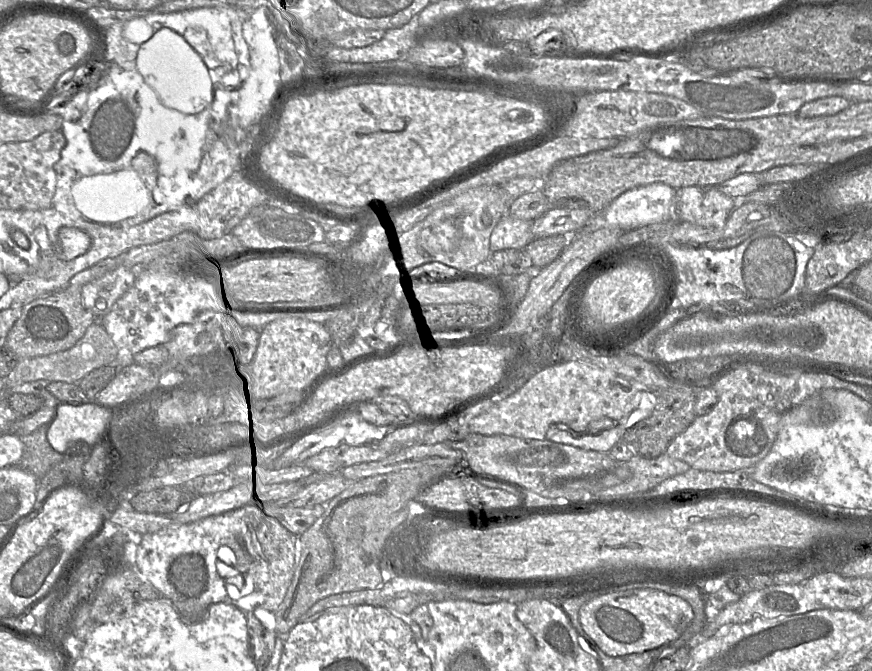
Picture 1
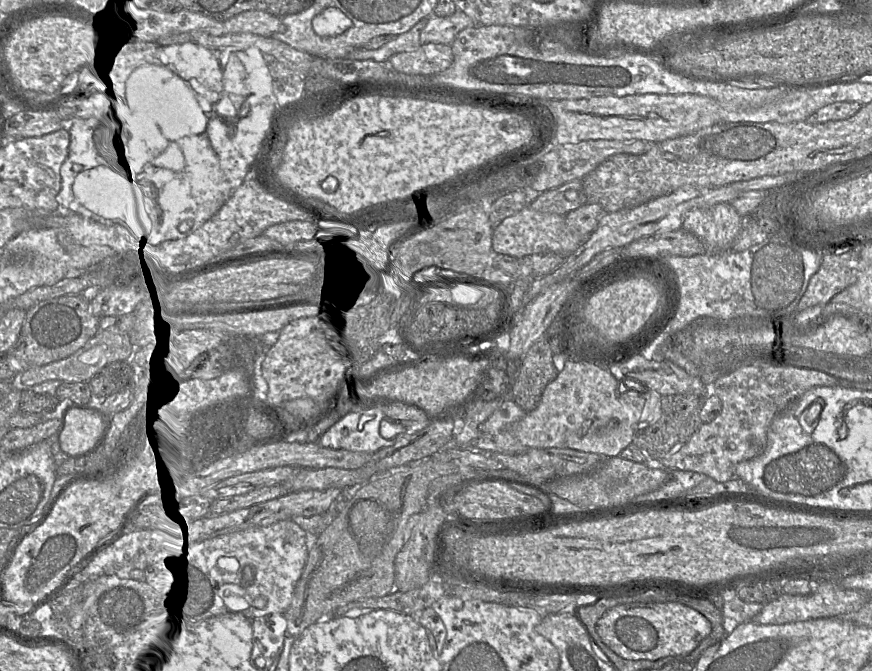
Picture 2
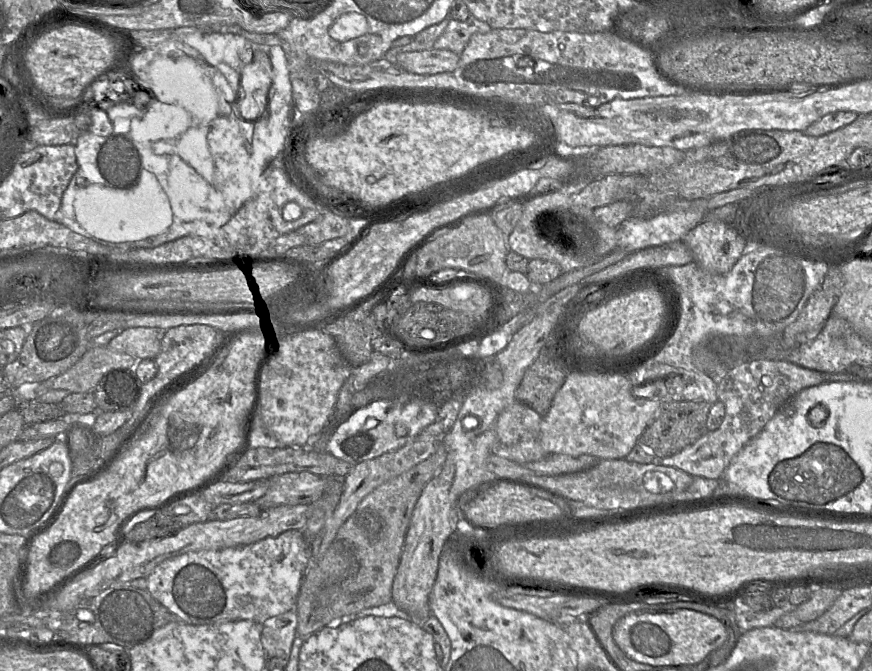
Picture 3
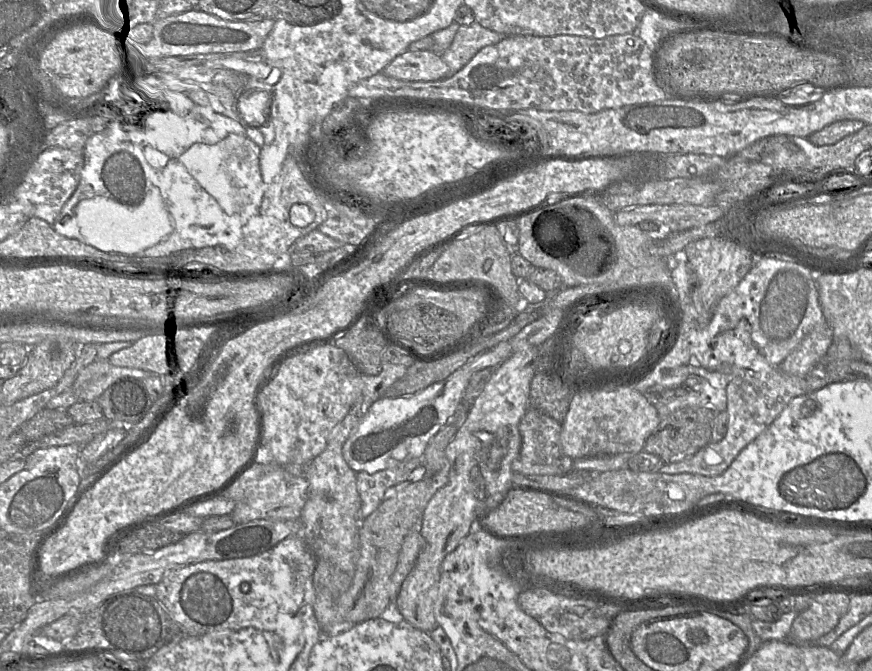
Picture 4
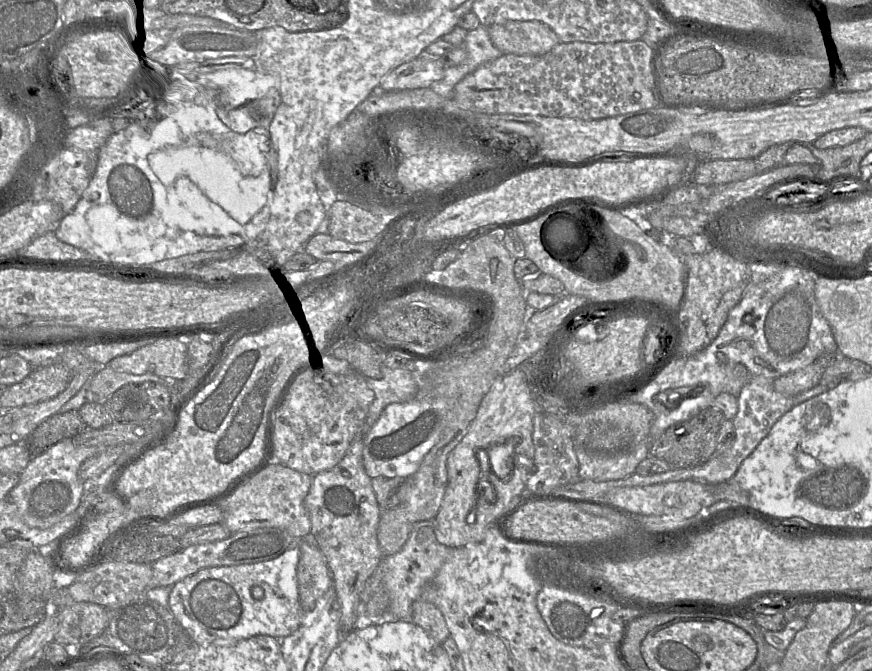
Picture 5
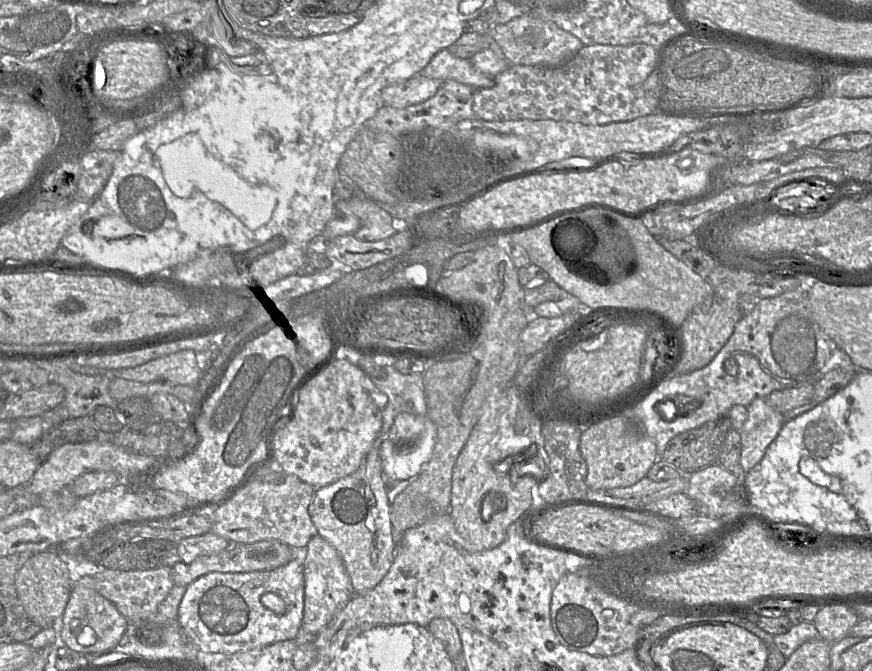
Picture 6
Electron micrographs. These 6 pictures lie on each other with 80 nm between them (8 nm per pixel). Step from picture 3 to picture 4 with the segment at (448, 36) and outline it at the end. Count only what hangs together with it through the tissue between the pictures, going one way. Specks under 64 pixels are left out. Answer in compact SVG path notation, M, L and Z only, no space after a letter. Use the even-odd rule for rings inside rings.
M474 21L460 25L452 43L441 54L449 68L449 76L462 69L482 48L497 44L503 36Z

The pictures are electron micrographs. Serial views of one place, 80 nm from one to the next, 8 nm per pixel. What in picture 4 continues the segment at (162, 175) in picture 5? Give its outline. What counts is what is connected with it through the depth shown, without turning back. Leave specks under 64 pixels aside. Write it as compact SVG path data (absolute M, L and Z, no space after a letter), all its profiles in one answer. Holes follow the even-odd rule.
M229 134L227 138L215 144L196 142L177 156L165 155L163 153L166 152L156 148L153 148L152 151L148 151L148 148L145 148L145 157L154 168L158 169L164 167L170 160L176 159L180 165L193 174L201 187L217 201L226 214L233 215L234 213L239 213L239 191L233 186L227 174L227 159L244 142L243 134Z

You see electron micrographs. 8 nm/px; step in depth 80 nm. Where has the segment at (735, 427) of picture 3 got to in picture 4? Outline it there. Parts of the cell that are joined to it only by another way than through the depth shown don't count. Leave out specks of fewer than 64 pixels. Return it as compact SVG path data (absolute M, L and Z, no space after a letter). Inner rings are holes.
M756 363L748 370L738 370L726 386L728 429L725 437L718 442L710 442L683 461L665 463L660 472L709 477L722 474L739 453L771 425L793 398L806 393L807 378L786 374L780 367Z

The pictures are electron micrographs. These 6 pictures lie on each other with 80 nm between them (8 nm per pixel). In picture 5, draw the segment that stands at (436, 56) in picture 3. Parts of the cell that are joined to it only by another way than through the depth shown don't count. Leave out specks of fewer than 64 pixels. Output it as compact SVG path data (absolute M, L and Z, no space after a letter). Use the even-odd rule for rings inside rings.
M424 52L400 64L381 80L380 87L386 91L429 88L443 77L445 61L441 57L424 55Z

